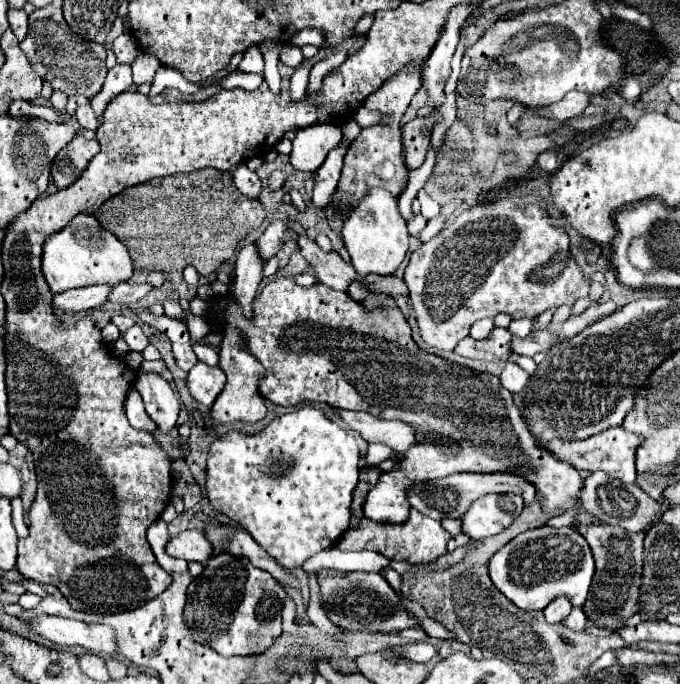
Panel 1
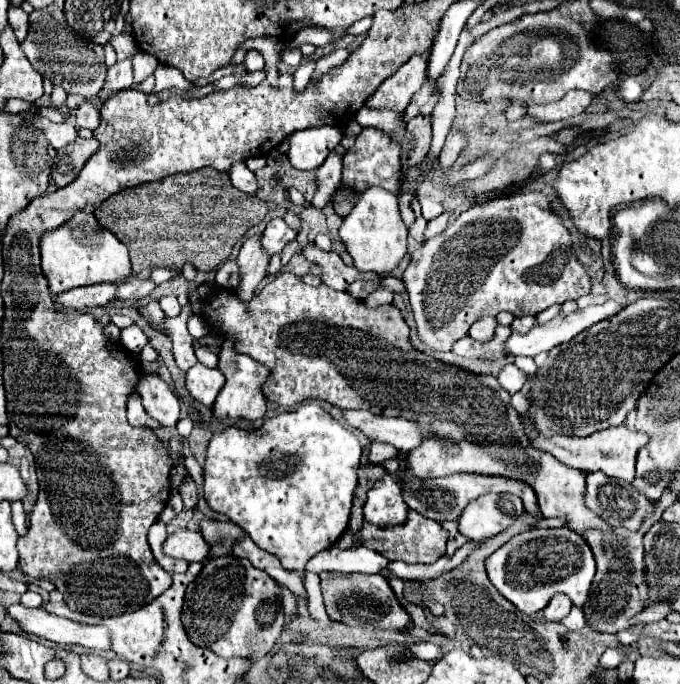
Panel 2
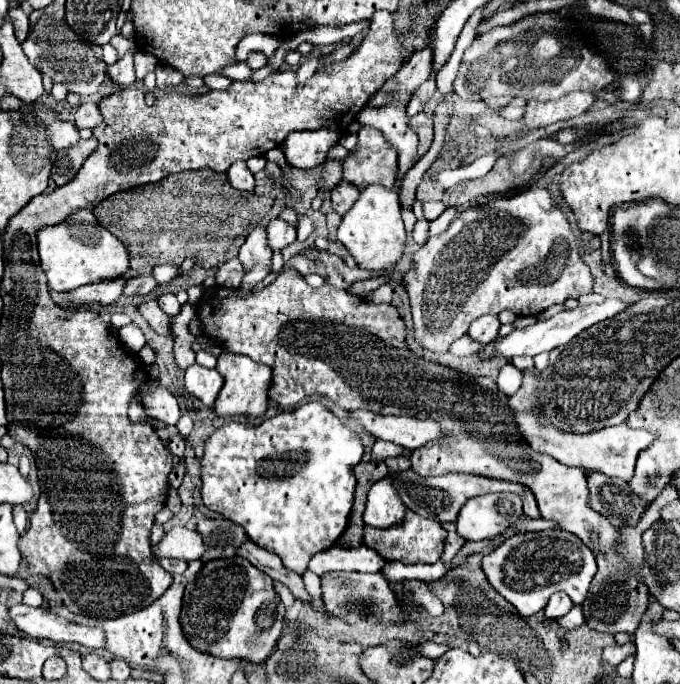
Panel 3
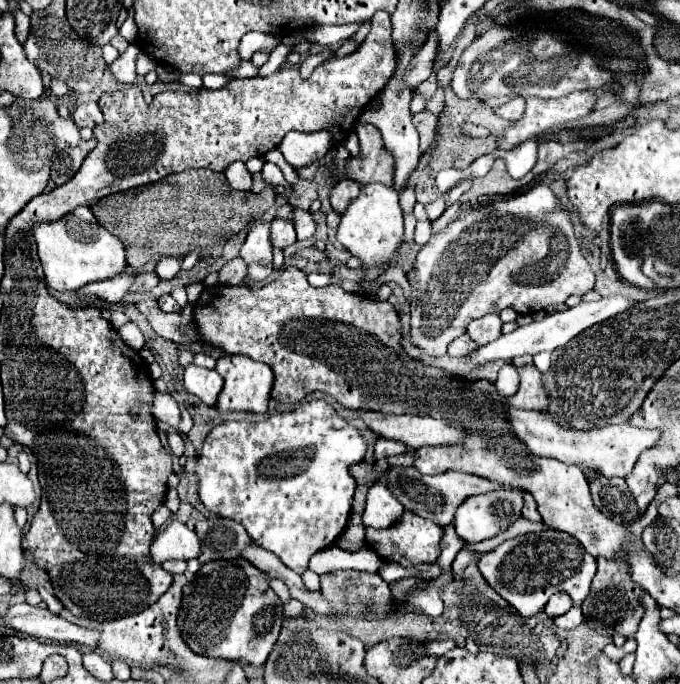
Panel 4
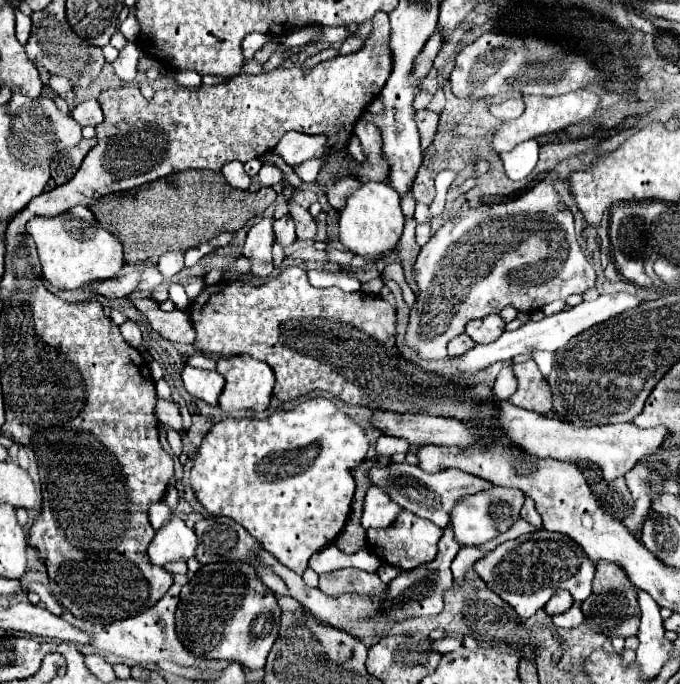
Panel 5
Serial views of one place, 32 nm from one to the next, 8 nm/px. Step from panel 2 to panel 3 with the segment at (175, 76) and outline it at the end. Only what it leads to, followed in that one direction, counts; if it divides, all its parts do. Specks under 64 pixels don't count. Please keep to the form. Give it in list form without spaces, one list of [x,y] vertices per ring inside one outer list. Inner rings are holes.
[[[164,64],[156,66],[156,86],[158,88],[178,86],[178,84],[184,84],[184,76],[178,70],[174,70],[170,66],[164,66]]]

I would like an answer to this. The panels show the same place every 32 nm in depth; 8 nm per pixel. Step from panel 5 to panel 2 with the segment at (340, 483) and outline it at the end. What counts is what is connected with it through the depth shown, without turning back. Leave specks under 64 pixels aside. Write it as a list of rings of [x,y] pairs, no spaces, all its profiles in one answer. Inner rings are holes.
[[[306,402],[294,412],[270,418],[258,430],[226,426],[222,432],[214,434],[206,448],[204,498],[214,512],[236,522],[262,550],[278,556],[284,568],[304,572],[306,562],[314,554],[334,546],[348,528],[360,456],[362,446],[358,438],[318,402]]]

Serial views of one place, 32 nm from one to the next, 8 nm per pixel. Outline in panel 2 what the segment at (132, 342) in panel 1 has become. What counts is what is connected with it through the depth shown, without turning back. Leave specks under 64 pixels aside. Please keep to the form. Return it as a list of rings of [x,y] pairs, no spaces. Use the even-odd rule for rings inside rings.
[[[132,324],[120,332],[120,342],[124,344],[126,350],[142,350],[148,340],[146,340],[144,332],[136,324]]]

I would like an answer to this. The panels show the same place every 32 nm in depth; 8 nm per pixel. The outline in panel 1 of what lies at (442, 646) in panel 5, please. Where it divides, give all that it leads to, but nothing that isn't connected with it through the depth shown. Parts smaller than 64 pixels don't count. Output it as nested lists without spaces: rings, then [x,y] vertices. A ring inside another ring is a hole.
[[[414,642],[408,646],[396,646],[394,652],[398,652],[400,656],[404,656],[412,662],[430,662],[432,658],[438,656],[438,648],[428,642]]]

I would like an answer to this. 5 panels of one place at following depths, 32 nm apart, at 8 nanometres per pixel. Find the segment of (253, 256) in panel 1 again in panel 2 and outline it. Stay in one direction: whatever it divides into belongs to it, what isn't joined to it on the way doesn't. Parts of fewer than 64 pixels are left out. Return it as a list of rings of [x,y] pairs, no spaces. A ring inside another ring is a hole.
[[[262,232],[252,234],[242,244],[236,260],[240,264],[240,284],[236,288],[236,294],[242,300],[250,300],[256,292],[256,286],[266,278],[270,264],[270,254],[262,246]]]

